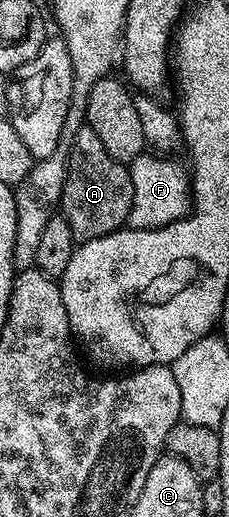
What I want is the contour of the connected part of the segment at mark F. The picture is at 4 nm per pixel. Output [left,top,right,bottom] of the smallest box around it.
[127,151,193,229]

